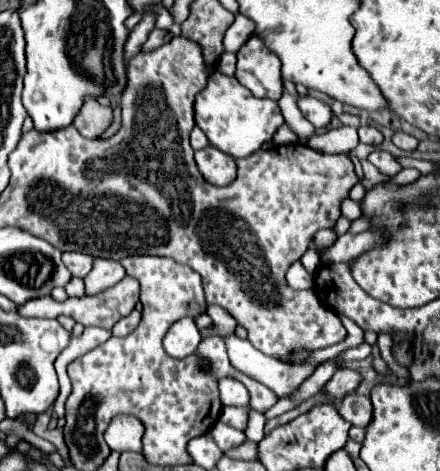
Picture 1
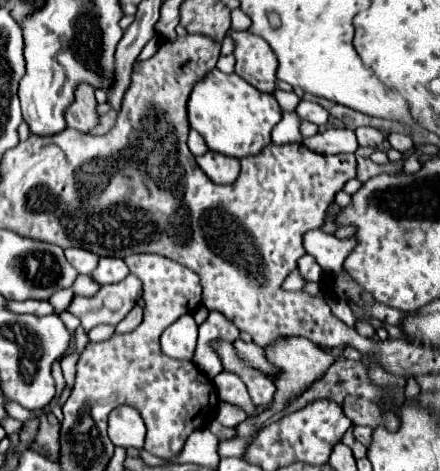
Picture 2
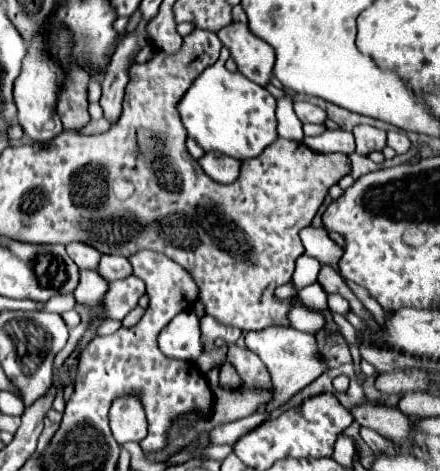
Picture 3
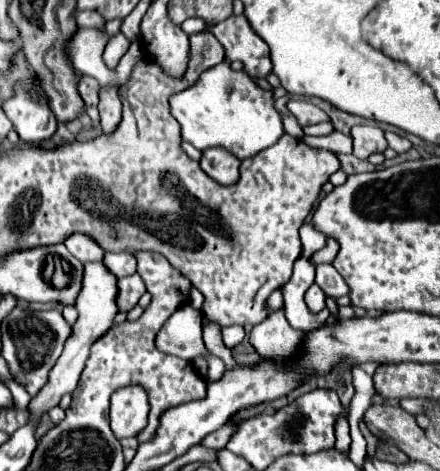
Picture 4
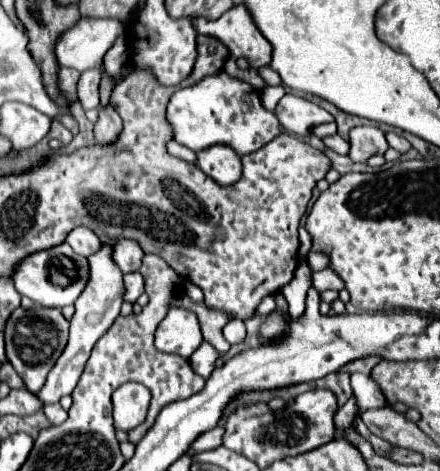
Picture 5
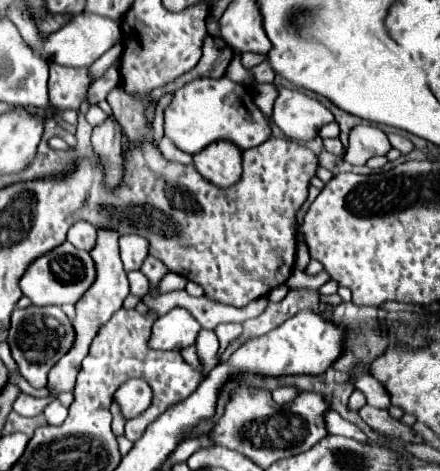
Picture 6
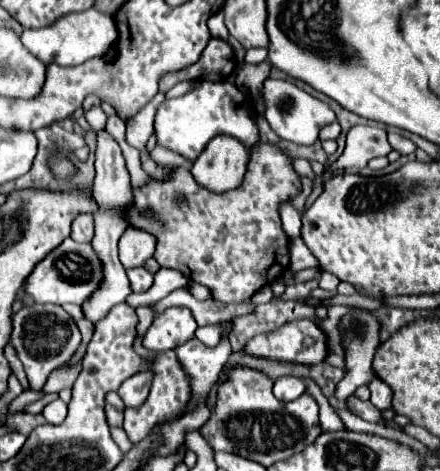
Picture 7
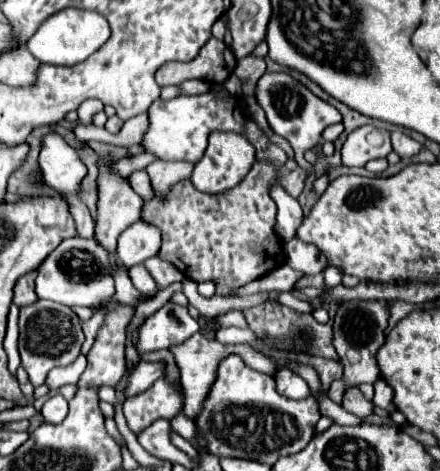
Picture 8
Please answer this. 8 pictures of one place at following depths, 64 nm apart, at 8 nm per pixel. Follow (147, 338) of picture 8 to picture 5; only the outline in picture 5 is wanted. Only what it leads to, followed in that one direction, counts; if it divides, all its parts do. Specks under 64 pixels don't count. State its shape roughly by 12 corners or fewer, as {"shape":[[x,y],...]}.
{"shape":[[172,308],[156,348],[186,360],[202,344],[198,316]]}

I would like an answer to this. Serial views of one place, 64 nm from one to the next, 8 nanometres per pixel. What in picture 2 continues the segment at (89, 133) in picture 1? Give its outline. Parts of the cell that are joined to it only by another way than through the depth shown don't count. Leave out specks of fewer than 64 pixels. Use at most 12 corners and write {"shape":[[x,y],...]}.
{"shape":[[80,84],[68,128],[88,134],[100,122],[94,88]]}

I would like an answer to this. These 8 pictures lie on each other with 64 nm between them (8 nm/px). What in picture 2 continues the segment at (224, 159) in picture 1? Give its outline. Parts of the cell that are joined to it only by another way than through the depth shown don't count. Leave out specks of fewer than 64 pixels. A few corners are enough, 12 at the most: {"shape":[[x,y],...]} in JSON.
{"shape":[[212,150],[196,162],[214,184],[232,184],[236,158]]}

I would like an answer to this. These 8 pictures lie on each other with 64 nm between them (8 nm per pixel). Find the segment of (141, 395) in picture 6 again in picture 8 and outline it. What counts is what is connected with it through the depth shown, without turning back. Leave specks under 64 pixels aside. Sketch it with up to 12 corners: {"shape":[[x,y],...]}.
{"shape":[[138,362],[124,396],[146,392],[164,372],[162,362]]}

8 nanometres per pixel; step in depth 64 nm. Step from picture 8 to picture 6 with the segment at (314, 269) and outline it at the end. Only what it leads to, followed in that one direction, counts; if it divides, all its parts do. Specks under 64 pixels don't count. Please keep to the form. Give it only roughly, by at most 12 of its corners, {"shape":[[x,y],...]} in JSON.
{"shape":[[298,240],[296,268],[306,270],[310,262],[308,246]]}

